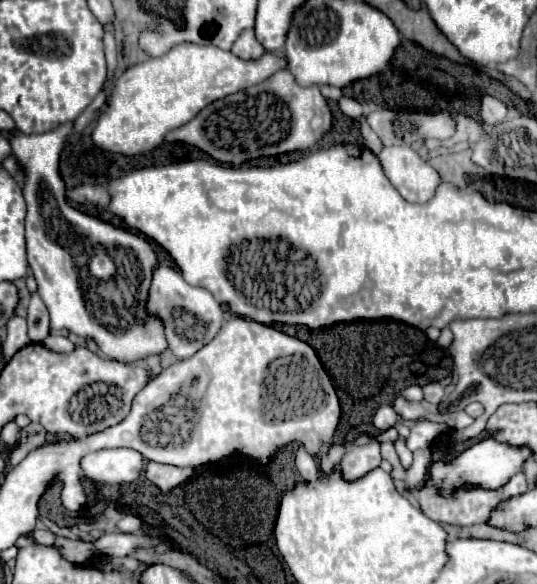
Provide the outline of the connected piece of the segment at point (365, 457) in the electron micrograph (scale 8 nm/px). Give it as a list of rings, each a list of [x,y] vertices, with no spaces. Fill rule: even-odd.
[[[378,442],[350,448],[340,462],[340,474],[344,476],[344,480],[358,480],[360,476],[366,476],[368,472],[372,472],[372,468],[378,468],[380,460],[382,458],[380,458]]]

